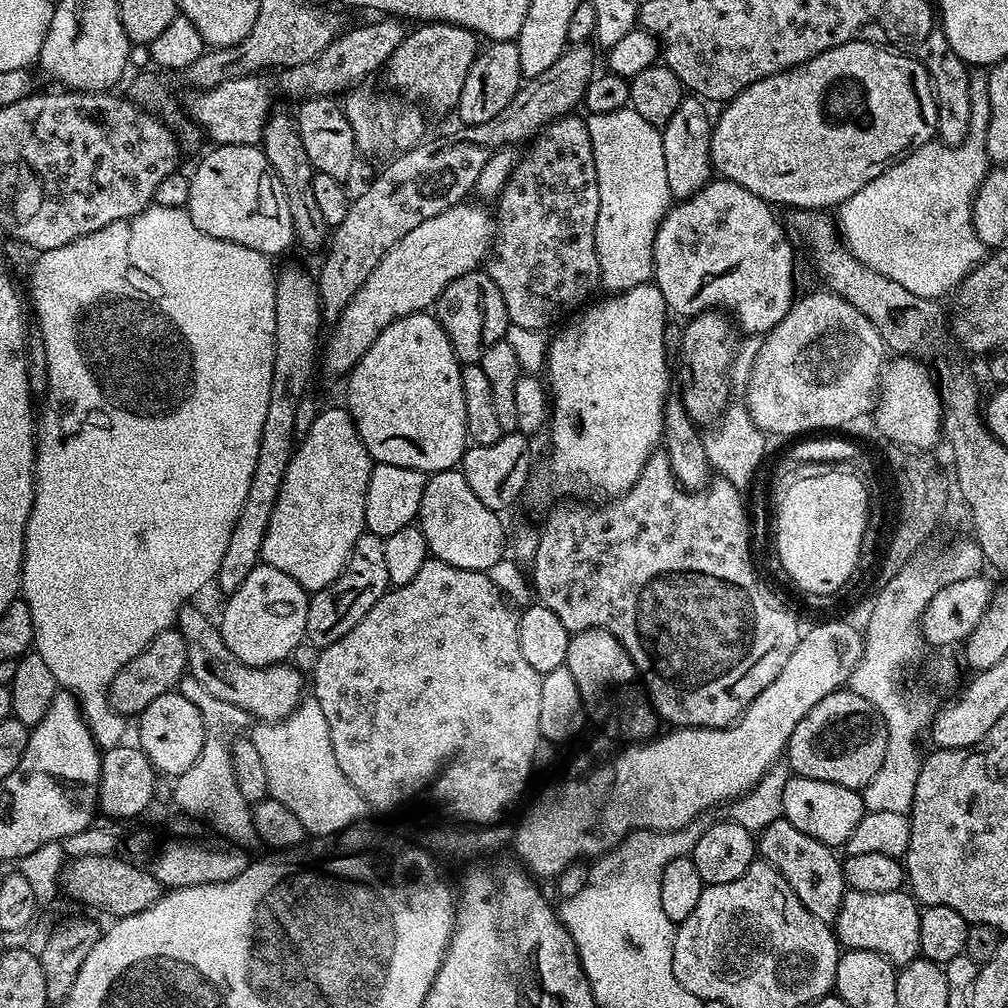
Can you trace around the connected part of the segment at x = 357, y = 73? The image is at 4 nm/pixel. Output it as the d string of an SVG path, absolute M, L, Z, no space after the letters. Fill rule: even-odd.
M376 18L373 24L364 24L361 28L352 28L346 32L337 35L336 40L310 62L302 62L302 66L283 69L281 90L288 96L300 96L299 98L314 96L336 98L363 85L360 83L367 76L374 75L379 68L381 71L387 65L390 54L394 54L394 50L402 46L406 35L406 24L400 18Z

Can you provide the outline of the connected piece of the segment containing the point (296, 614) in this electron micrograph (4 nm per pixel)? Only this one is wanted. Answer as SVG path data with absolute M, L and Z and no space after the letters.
M263 562L257 564L250 574L246 574L246 582L242 582L242 586L238 586L238 590L227 597L228 605L220 620L218 616L218 627L230 654L234 654L234 658L241 660L247 668L268 668L272 664L285 663L289 659L288 655L299 646L300 640L302 644L305 639L309 599L309 593L298 582L294 582L290 574L282 574L282 570L274 570Z

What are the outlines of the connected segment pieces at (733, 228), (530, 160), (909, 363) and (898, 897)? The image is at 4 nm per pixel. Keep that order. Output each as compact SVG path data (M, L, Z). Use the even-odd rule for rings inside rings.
M713 178L698 194L673 203L658 226L652 247L652 275L665 305L683 318L707 313L707 308L724 307L732 312L735 327L744 334L766 334L778 326L792 309L798 291L793 241L772 212L773 205L767 200L723 178Z
M569 114L554 121L527 145L528 153L517 159L516 168L494 204L497 229L486 271L494 286L498 286L502 302L506 302L509 321L518 326L547 329L547 324L559 316L575 313L591 297L588 295L601 287L596 253L598 174L587 123L578 117Z
M892 358L887 361L874 409L885 432L895 436L909 448L932 450L942 436L942 409L940 393L933 373L921 361L911 358Z
M845 891L834 925L837 941L845 949L857 948L882 954L893 966L909 964L920 956L918 922L921 905L907 891L890 894L862 894Z

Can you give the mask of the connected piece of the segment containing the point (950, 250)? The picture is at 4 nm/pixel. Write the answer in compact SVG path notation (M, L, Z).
M983 71L970 75L970 126L960 144L933 142L915 148L900 161L890 166L874 182L862 186L845 204L839 205L838 231L848 251L870 270L886 274L893 282L901 284L918 298L939 301L940 296L955 293L960 284L986 259L984 243L978 238L972 221L972 203L984 176L990 171L986 154L986 126L990 126L990 94L988 78Z

